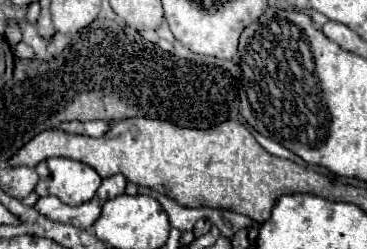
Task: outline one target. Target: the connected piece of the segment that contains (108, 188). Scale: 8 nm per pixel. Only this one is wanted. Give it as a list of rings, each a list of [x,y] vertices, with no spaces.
[[[115,174],[115,176],[103,180],[103,184],[97,190],[97,196],[103,202],[111,200],[111,198],[117,198],[117,196],[121,196],[125,192],[125,186],[127,186],[127,180],[121,174]]]

